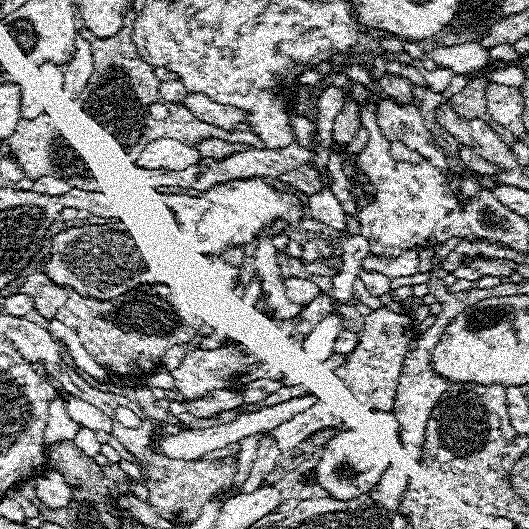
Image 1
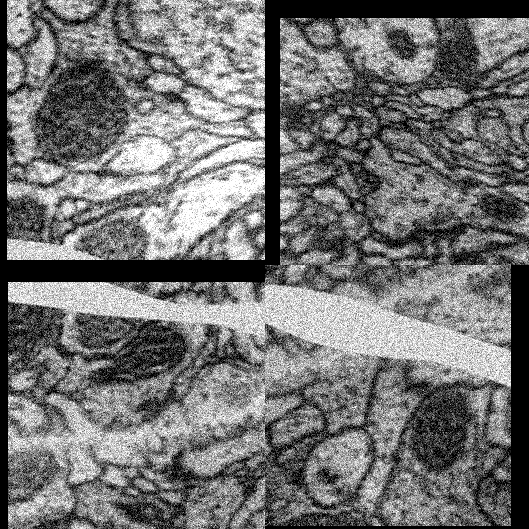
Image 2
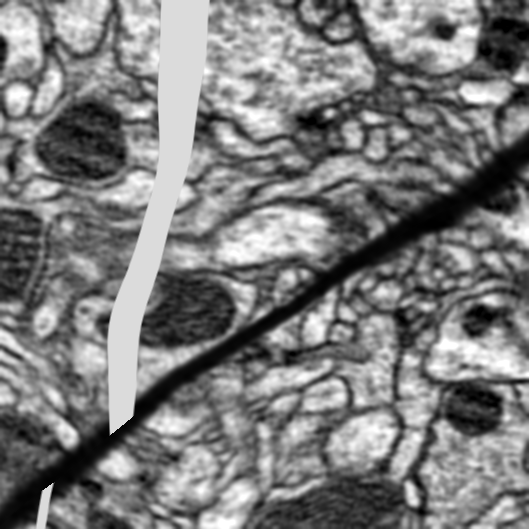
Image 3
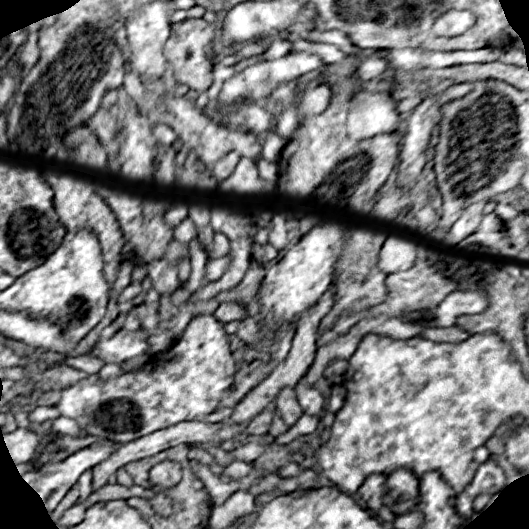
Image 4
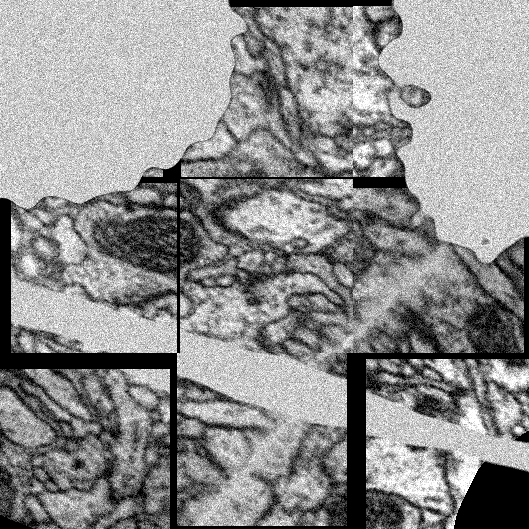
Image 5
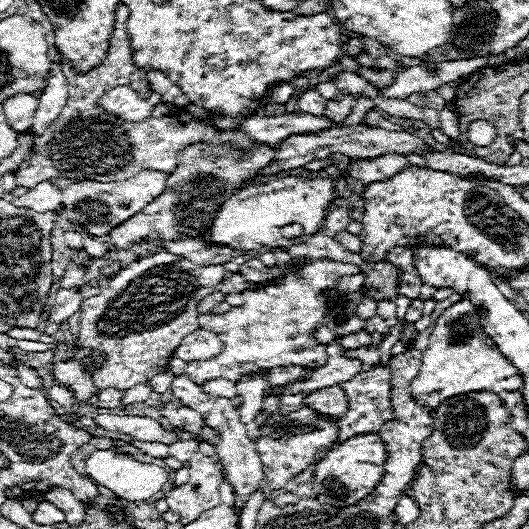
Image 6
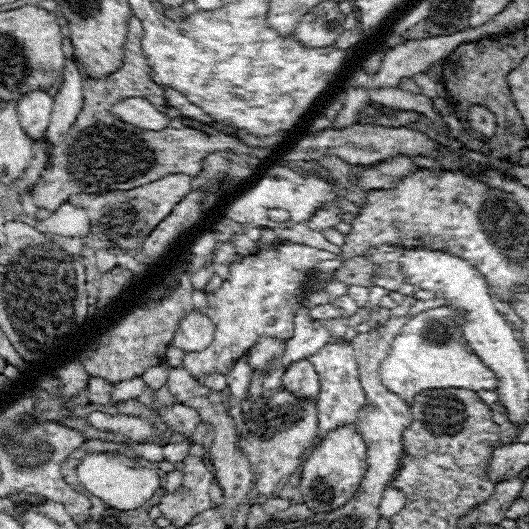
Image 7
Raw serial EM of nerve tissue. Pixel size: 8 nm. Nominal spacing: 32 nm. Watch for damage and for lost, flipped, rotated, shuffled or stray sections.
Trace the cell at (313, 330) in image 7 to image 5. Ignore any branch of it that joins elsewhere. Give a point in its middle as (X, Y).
(251, 416)

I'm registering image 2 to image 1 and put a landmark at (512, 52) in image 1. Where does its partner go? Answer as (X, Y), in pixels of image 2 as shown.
(492, 96)

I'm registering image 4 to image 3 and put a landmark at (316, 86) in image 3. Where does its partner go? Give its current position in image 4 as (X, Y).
(360, 422)

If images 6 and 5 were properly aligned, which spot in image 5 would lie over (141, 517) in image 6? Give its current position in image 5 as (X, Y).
(13, 461)

